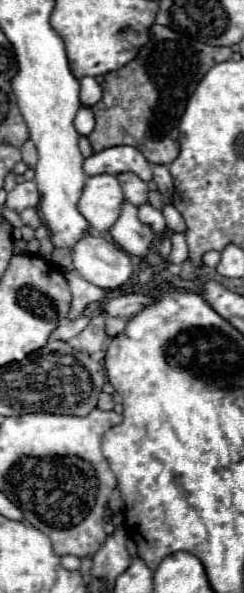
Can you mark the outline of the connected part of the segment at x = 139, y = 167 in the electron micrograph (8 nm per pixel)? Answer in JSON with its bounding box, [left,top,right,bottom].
[83,146,153,182]

